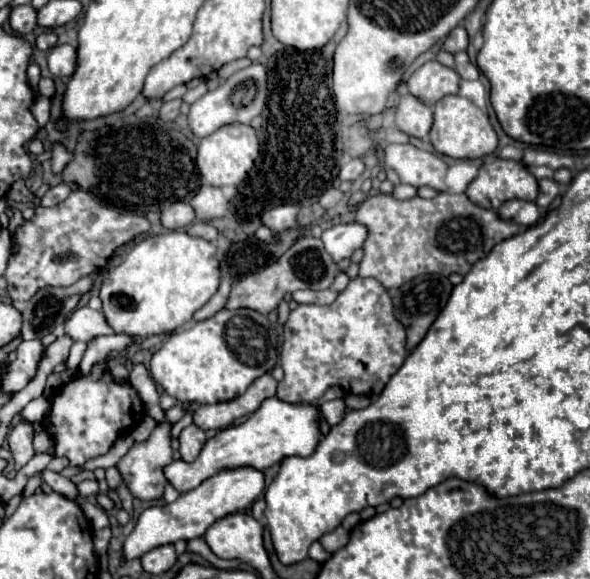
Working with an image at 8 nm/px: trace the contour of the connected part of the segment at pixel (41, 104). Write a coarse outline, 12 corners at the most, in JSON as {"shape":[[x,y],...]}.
{"shape":[[39,95],[31,112],[40,128],[50,120],[49,98]]}

